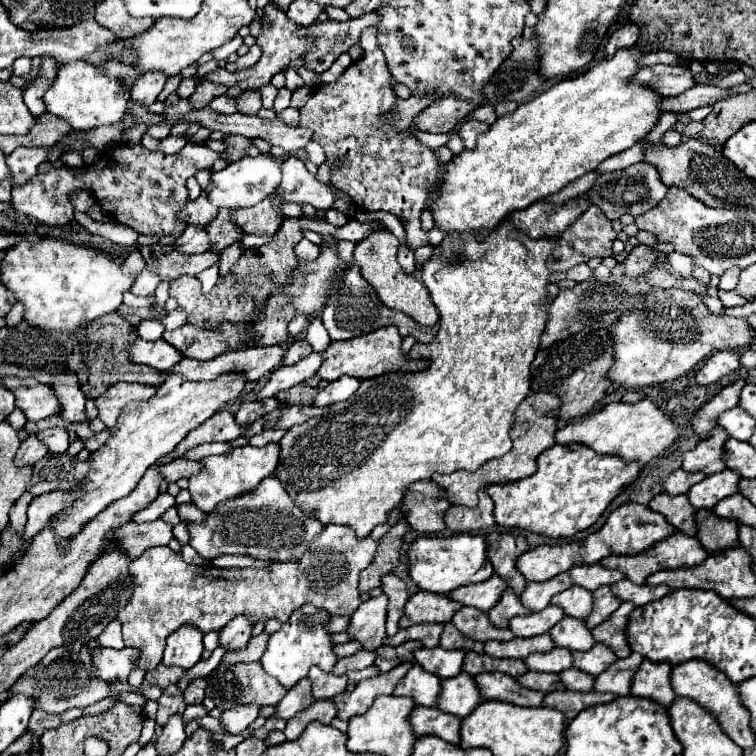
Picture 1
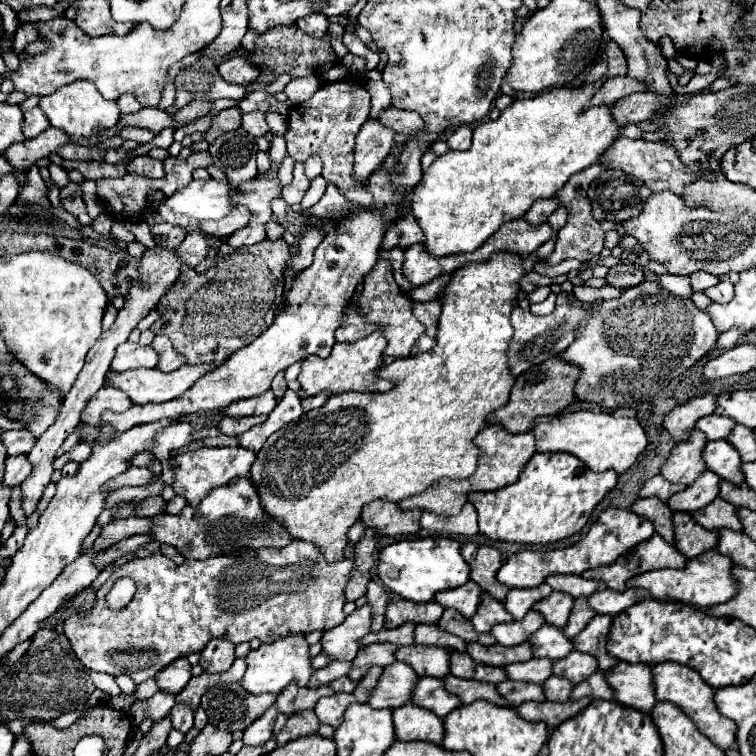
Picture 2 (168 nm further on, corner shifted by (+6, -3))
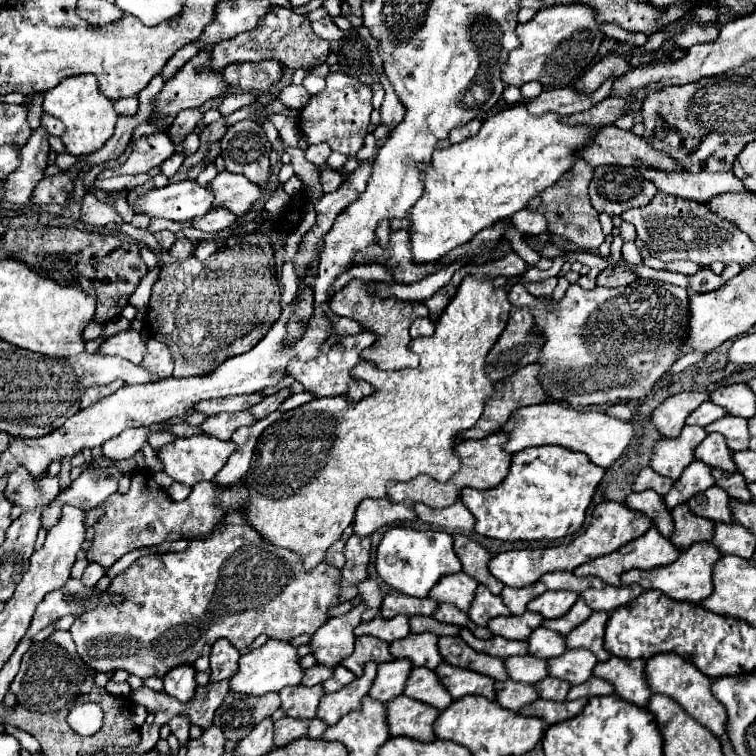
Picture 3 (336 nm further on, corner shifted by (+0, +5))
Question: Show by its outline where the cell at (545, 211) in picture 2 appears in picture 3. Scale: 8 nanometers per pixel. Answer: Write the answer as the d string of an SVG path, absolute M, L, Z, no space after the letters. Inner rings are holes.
M524 208L518 214L514 214L510 218L510 222L514 224L516 230L520 230L524 236L538 236L542 232L548 232L548 222L546 216L542 214L542 210L530 210Z

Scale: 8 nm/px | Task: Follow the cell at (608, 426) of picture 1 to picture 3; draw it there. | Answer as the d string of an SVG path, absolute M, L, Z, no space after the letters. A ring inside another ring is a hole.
M554 400L536 404L536 406L524 406L516 410L510 420L504 424L502 432L510 434L510 440L504 444L504 448L510 454L516 454L530 446L544 446L544 444L556 444L564 446L568 450L580 450L588 454L590 462L602 468L610 468L630 446L630 442L636 438L636 426L634 422L618 420L608 416L600 410L576 410L568 404L558 404Z

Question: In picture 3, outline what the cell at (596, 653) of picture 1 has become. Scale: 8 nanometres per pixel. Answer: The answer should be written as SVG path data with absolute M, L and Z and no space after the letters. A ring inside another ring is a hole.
M566 650L558 658L550 658L550 676L566 680L570 684L580 684L586 682L592 676L592 670L596 666L594 654L590 650Z

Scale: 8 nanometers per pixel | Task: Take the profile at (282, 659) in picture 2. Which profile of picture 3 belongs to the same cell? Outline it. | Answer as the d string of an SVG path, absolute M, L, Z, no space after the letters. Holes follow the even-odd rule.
M268 640L264 646L248 652L240 658L240 668L232 676L230 690L262 696L268 692L280 692L284 686L296 686L302 682L302 676L304 676L304 670L300 666L300 656L298 656L296 646L292 646L290 642Z

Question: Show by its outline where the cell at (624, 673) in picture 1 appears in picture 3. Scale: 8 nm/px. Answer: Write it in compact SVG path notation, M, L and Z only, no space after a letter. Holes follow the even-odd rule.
M592 676L588 678L586 682L578 684L578 686L572 686L570 692L568 692L568 700L576 700L576 698L592 698L592 696L602 696L602 694L614 694L614 686L598 676Z

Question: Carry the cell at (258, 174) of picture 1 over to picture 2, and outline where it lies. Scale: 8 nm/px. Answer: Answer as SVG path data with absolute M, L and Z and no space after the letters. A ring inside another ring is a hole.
M192 180L176 194L168 196L164 204L176 212L194 220L220 220L232 208L230 182Z

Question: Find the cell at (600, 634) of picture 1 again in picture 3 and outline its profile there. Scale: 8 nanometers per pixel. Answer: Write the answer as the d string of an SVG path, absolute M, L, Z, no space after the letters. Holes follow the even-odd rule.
M592 612L592 616L582 622L574 632L566 636L568 648L586 648L596 654L600 662L606 662L610 654L604 650L604 626L608 622L606 612Z

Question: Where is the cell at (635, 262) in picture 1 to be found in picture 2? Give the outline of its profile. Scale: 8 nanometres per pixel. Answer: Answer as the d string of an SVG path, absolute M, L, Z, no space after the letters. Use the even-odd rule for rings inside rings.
M620 262L608 270L608 276L604 280L614 288L632 288L644 280L644 272L630 262Z

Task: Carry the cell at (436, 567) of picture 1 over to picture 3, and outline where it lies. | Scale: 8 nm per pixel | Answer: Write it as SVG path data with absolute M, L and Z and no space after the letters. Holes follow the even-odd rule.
M390 528L376 552L376 570L380 578L402 594L426 598L432 586L454 572L462 572L462 564L452 548L452 536L442 530L406 530Z

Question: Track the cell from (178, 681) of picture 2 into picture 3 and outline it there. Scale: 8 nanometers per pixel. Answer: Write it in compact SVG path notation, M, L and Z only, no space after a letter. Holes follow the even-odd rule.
M176 666L174 670L170 670L170 674L166 674L164 680L164 692L178 698L180 702L186 702L194 696L194 688L196 688L196 680L194 680L194 666Z

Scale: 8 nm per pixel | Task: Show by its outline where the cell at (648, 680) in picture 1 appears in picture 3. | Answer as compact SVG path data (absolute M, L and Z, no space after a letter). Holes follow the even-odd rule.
M612 656L594 666L594 676L608 680L616 688L616 696L636 706L646 706L652 692L644 676L644 660L622 660Z

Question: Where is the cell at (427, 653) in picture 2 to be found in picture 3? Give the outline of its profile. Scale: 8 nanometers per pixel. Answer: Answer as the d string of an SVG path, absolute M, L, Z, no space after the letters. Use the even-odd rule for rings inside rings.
M430 632L410 634L402 640L396 640L390 644L390 652L394 654L394 658L408 658L414 666L424 666L430 670L434 670L436 666L428 662L436 662L438 666L442 664L442 656L438 652L438 636Z

